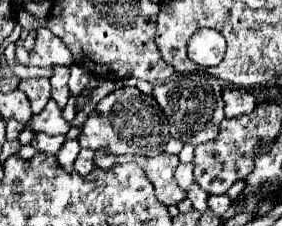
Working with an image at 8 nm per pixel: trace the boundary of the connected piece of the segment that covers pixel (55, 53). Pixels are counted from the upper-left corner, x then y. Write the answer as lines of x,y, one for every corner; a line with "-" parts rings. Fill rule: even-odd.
37,28
37,42
29,52
24,46
17,46
16,59
24,66
49,67
51,64
73,66
71,52
59,38
55,38
47,28

